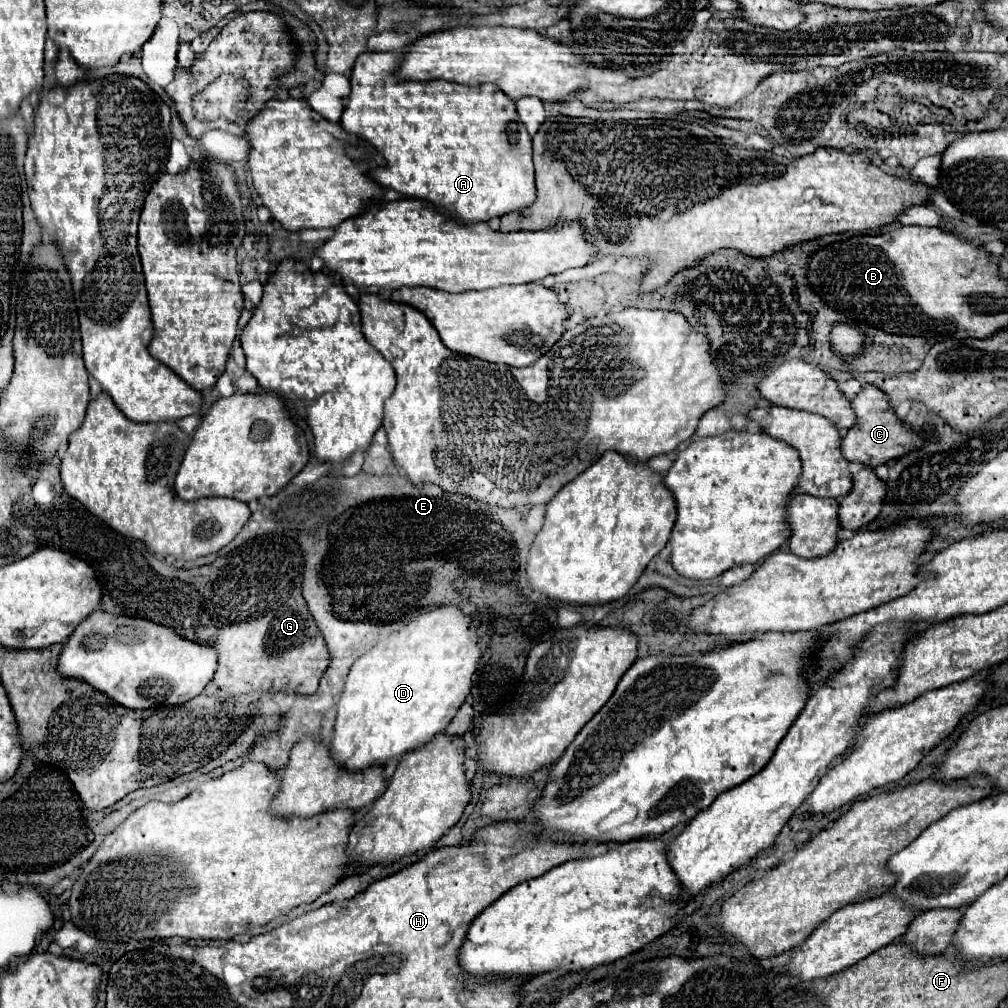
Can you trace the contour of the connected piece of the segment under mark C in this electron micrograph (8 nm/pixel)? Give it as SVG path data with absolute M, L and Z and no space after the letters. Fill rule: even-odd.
M876 385L864 387L864 391L852 399L852 409L858 415L858 423L842 439L842 455L848 461L860 461L868 467L878 467L882 463L908 455L910 451L918 451L926 443L920 433L912 431L904 421L896 417L892 405L886 399L886 393Z

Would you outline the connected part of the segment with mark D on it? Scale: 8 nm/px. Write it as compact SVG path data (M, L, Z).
M442 605L442 607L436 607L432 611L426 611L418 617L414 617L408 625L404 625L400 631L392 633L390 637L382 639L380 643L376 643L368 653L364 653L360 659L356 659L356 663L352 665L350 669L350 675L348 675L348 681L346 681L346 687L344 687L344 695L340 697L338 701L338 717L336 717L336 725L334 725L334 735L332 735L332 741L330 741L330 749L332 749L332 755L336 761L340 761L342 767L346 767L348 771L360 771L360 769L366 769L374 763L386 763L388 759L392 757L402 757L408 749L412 747L418 747L422 743L428 743L428 739L432 739L436 733L444 731L448 727L448 723L452 721L452 717L456 715L456 711L460 709L460 705L466 701L466 697L470 695L470 689L472 689L472 675L478 667L478 661L482 657L482 651L478 647L478 635L476 631L472 629L472 617L462 613L460 607L456 605Z

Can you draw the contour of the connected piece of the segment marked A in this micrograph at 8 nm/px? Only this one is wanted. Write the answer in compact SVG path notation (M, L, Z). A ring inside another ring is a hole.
M364 51L352 69L352 93L340 125L376 147L388 161L386 167L370 171L380 185L402 195L426 199L446 209L462 223L488 221L532 205L536 199L532 139L516 113L516 105L496 85L456 85L444 79L404 81L396 73L406 51Z

